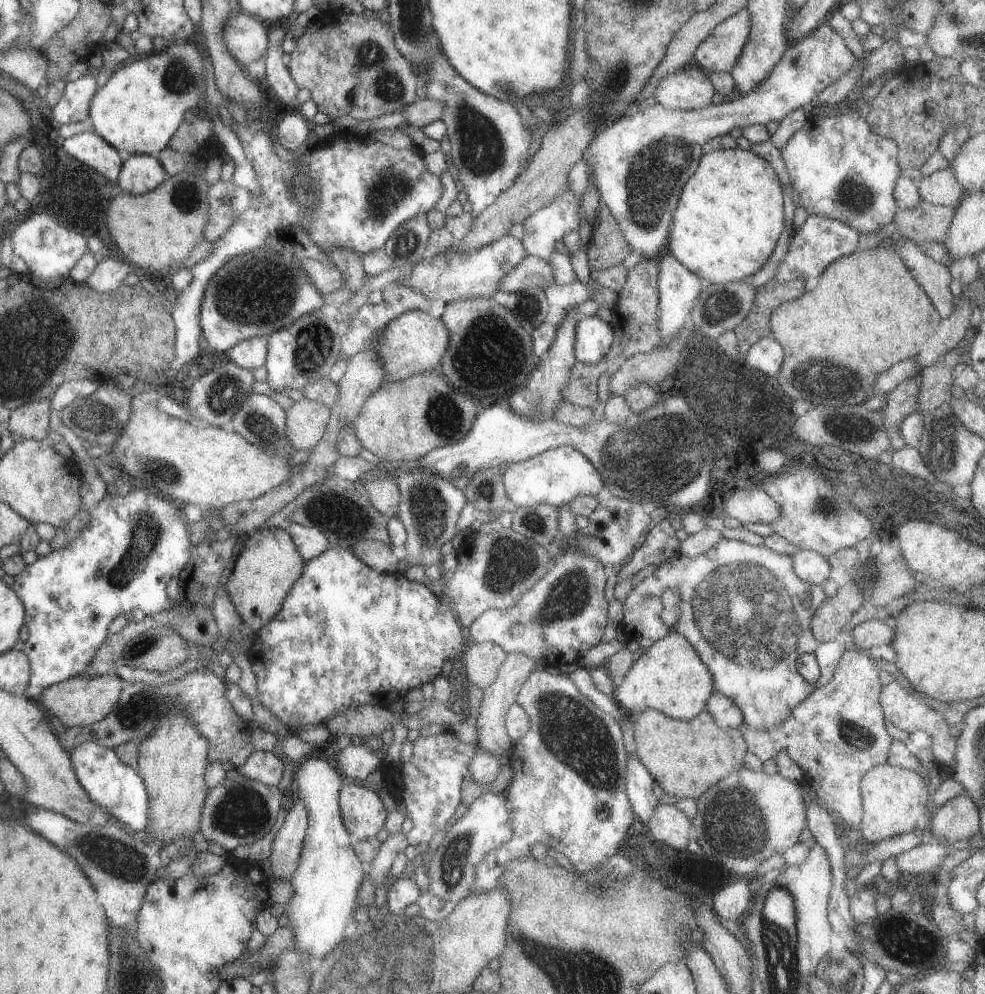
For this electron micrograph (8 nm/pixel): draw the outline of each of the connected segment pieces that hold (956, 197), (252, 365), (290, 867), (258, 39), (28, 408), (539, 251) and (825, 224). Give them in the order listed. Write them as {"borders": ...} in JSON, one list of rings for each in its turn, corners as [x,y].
{"borders":[[[[946,167],[920,180],[919,193],[922,201],[936,205],[957,206],[966,191],[960,186],[953,172]]],[[[269,337],[244,339],[226,352],[226,358],[251,371],[264,364]]],[[[295,797],[292,808],[276,833],[270,856],[267,858],[271,864],[271,878],[266,878],[269,884],[278,878],[288,879],[299,865],[309,818],[304,805],[296,799]]],[[[232,9],[223,26],[223,43],[231,57],[246,66],[267,51],[268,32],[267,23],[248,16],[248,13],[240,9]]],[[[48,399],[24,403],[12,411],[5,425],[15,439],[48,440],[50,409]]],[[[567,187],[549,205],[543,206],[521,222],[521,241],[526,254],[548,260],[556,251],[560,239],[567,232],[577,230],[581,216],[580,201]]],[[[809,214],[804,224],[793,232],[786,257],[776,268],[775,279],[785,283],[803,277],[808,280],[809,285],[812,285],[835,260],[856,251],[859,247],[859,238],[859,232],[847,224],[836,219]]]]}

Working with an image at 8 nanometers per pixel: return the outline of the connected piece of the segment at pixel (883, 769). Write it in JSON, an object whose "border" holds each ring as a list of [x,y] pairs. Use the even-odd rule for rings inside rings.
{"border":[[[887,762],[872,767],[861,780],[863,817],[858,836],[875,845],[884,839],[895,837],[920,827],[931,812],[931,794],[919,772],[903,769]]]}

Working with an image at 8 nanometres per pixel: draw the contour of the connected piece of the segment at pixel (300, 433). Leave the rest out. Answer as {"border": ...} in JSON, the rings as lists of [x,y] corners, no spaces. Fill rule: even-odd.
{"border":[[[308,400],[296,402],[285,410],[285,433],[296,451],[310,451],[326,432],[331,408]]]}

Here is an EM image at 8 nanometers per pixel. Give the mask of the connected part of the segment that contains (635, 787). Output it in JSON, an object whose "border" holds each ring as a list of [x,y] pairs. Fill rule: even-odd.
{"border":[[[627,755],[625,789],[635,814],[638,829],[651,819],[659,799],[654,795],[655,780],[640,762],[640,759]]]}

